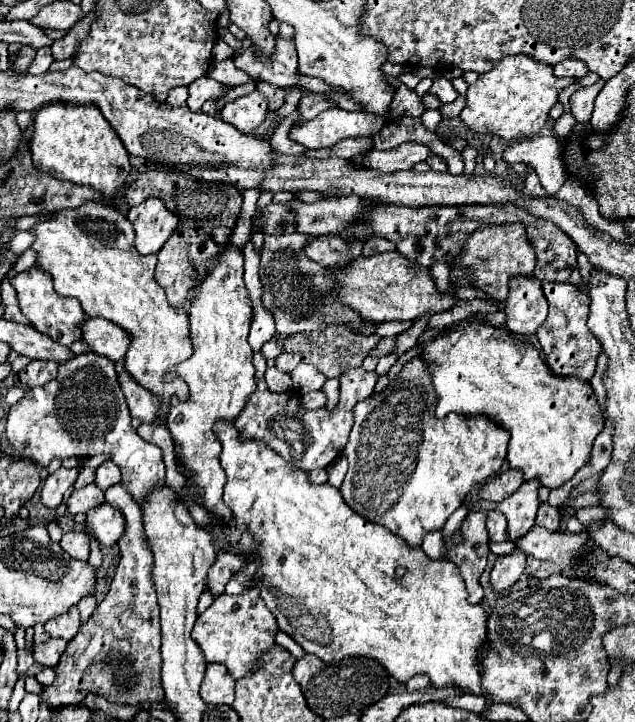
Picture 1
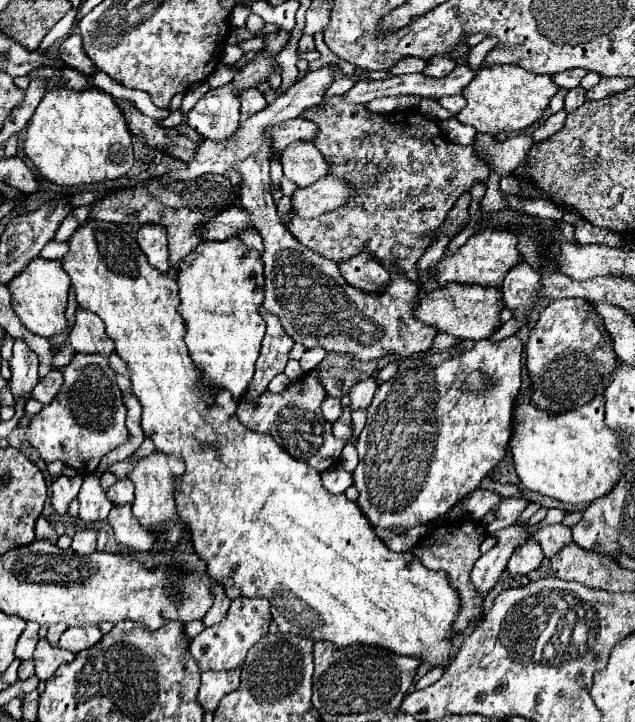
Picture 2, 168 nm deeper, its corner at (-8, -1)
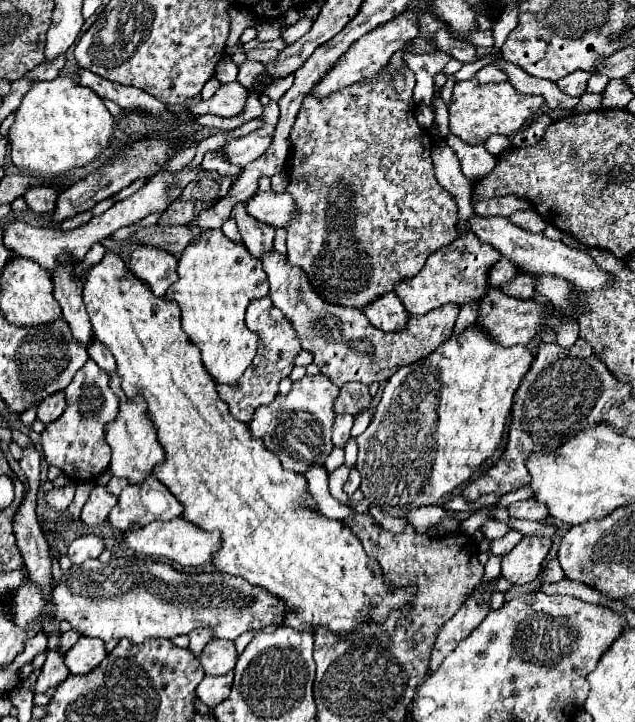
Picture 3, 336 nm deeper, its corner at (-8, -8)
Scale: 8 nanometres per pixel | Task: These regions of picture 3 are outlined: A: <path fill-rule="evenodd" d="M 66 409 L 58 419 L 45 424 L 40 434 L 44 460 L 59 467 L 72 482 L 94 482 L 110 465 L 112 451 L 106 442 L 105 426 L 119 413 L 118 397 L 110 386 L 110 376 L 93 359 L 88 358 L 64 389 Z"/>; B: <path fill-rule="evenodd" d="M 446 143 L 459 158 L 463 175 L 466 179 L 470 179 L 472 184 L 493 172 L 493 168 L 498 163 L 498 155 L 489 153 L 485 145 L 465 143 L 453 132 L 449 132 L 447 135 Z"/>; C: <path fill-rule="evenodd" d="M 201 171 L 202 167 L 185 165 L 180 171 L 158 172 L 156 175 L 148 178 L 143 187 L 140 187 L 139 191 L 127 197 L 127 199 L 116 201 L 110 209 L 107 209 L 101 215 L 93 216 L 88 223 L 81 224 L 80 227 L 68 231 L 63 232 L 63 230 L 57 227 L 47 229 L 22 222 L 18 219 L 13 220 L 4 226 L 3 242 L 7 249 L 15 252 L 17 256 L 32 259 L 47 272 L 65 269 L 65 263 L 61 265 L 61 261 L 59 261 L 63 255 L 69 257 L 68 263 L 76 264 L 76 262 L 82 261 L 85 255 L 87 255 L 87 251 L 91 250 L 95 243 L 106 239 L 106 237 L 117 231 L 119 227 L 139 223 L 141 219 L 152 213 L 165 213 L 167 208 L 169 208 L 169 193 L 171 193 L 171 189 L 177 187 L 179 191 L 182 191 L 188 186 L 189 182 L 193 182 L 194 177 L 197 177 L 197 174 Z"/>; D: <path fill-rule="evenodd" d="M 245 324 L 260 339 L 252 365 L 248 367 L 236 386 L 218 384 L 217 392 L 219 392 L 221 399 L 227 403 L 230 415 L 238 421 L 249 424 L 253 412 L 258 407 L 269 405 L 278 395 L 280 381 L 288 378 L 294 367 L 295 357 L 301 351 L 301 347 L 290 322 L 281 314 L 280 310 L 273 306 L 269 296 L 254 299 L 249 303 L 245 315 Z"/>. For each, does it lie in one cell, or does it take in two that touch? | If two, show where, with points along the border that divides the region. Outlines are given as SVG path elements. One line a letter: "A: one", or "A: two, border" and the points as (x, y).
A: one
B: one
C: one
D: one

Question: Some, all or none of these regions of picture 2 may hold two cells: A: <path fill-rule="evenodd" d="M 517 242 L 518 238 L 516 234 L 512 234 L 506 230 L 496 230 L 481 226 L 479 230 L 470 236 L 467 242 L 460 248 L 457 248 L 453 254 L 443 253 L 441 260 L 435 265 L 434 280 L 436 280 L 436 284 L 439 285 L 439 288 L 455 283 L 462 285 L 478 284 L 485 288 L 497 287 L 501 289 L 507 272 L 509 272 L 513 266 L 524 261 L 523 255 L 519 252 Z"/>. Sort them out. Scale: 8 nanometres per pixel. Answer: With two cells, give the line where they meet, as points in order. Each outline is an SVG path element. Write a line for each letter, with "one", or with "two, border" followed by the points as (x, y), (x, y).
A: one

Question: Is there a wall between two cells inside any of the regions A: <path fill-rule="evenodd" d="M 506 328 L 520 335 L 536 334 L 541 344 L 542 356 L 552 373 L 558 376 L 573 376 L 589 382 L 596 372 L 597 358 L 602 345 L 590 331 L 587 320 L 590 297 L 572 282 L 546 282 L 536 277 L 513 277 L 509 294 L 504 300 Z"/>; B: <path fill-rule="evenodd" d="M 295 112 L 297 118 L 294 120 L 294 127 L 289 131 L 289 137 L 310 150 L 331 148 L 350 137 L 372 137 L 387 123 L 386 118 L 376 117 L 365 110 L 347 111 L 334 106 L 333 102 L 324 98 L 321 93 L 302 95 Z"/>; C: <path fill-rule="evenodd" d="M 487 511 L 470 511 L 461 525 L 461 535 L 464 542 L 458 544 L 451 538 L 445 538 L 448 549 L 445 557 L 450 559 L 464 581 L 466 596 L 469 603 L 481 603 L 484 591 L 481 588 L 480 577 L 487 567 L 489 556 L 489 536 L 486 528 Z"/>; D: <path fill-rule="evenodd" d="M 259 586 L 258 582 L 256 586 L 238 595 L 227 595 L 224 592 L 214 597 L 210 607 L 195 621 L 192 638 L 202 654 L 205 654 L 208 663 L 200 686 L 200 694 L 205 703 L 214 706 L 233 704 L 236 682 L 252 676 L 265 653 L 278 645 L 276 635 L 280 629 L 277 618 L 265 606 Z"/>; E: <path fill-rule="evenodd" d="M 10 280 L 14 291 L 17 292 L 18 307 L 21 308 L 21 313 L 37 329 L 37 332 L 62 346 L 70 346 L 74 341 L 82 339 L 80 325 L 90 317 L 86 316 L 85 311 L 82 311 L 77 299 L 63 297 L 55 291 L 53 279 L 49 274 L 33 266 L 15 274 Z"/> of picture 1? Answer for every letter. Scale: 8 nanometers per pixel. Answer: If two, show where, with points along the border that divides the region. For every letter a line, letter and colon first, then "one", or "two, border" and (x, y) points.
A: two, border (543, 281), (541, 287), (547, 304), (547, 313), (537, 328), (536, 333)
B: two, border (333, 106), (329, 106), (314, 118), (294, 126)
C: one
D: two, border (208, 664), (210, 662), (221, 662), (235, 682)
E: one

